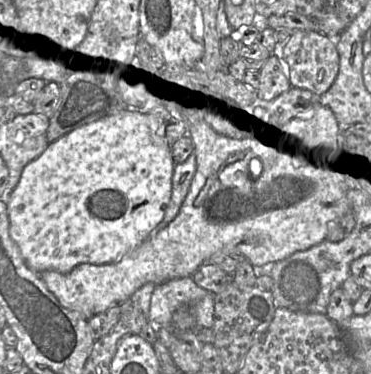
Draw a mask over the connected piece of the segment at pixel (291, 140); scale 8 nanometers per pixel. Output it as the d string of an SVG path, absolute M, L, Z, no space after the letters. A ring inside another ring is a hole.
M319 105L274 127L268 141L222 136L212 130L202 116L194 116L190 125L190 138L194 145L197 170L178 215L167 226L153 231L117 262L103 265L84 263L65 274L53 270L39 274L48 290L63 307L90 319L127 301L148 282L158 285L176 278L192 276L216 252L241 254L259 269L259 274L268 273L268 268L274 263L324 241L331 225L338 224L340 218L351 210L343 170L339 123L329 107ZM303 146L313 150L314 159L303 166L296 166L292 154L297 147ZM253 158L259 159L263 165L263 171L257 177L250 174L249 165Z

